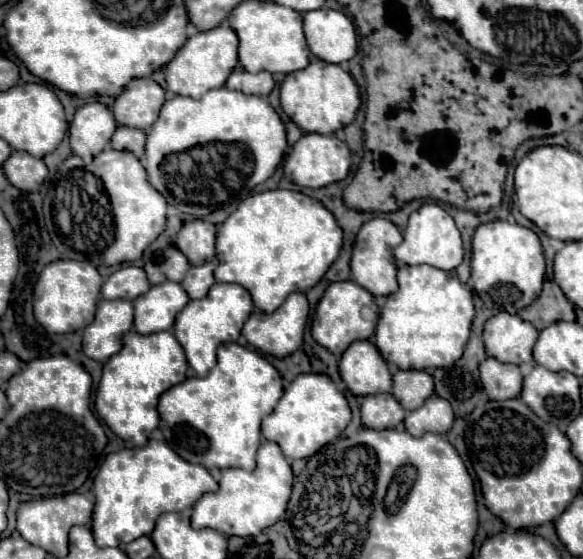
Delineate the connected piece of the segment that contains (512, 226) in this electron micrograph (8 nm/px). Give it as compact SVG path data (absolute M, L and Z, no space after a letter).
M491 221L477 227L473 235L473 255L471 255L471 281L473 289L487 291L495 305L507 313L517 313L519 309L533 303L543 287L545 279L545 257L539 237L517 223Z

